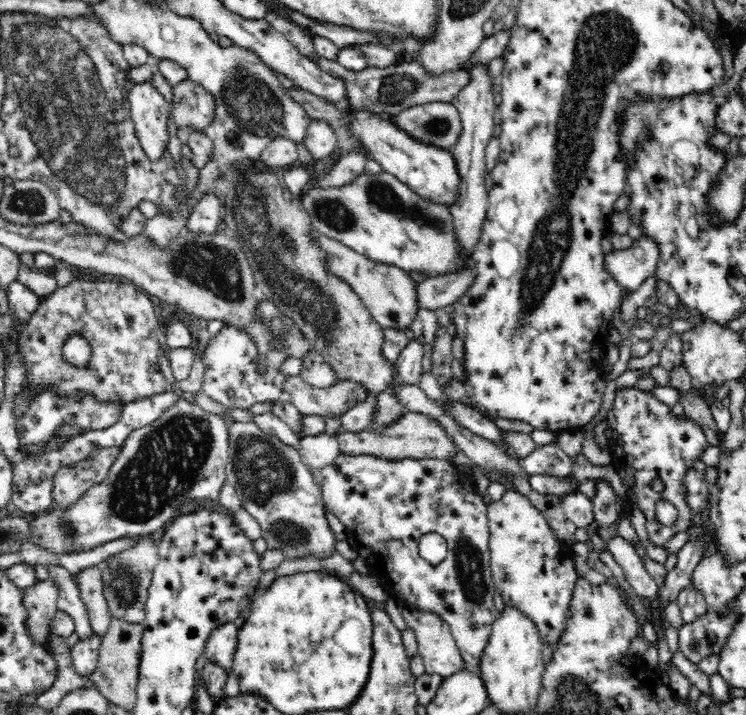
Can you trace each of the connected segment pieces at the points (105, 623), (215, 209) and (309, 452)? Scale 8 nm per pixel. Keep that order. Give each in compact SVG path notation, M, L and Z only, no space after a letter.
M98 565L86 566L71 574L71 580L80 592L90 618L93 634L103 638L111 621L108 601L104 596L104 576Z
M214 193L202 197L189 212L186 229L199 235L214 234L223 225L224 203Z
M326 432L300 438L298 449L302 462L310 469L328 466L341 453L336 435Z

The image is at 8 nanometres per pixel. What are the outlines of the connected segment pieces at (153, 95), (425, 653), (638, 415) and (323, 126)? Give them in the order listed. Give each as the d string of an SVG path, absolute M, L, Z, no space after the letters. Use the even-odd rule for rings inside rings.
M152 84L129 86L131 120L140 146L150 161L159 161L168 151L171 104Z
M404 607L402 616L407 628L414 631L426 673L439 674L445 679L468 668L450 627L438 615Z
M636 387L616 390L613 407L607 412L606 421L616 432L616 444L621 448L622 455L617 456L612 465L626 488L626 498L634 502L646 516L648 540L654 546L664 548L672 538L692 526L692 511L686 500L688 489L683 480L692 465L701 458L704 449L712 445L694 420L688 420L680 410L669 407L652 397L652 393ZM654 480L664 484L661 492L652 489ZM660 500L668 500L678 510L678 517L670 526L660 524L657 520L654 506Z
M312 119L302 142L312 158L322 160L336 151L336 133L324 121Z

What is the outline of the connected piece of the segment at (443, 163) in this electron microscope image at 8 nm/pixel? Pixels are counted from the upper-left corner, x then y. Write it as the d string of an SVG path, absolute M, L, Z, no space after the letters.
M344 103L342 110L349 110L354 115L351 129L353 133L369 146L372 158L381 165L383 172L392 174L399 182L406 184L422 198L429 199L441 205L451 207L459 201L459 187L462 175L458 171L458 164L450 150L426 145L392 125L392 121L386 121L378 114L368 112L355 112L350 105Z

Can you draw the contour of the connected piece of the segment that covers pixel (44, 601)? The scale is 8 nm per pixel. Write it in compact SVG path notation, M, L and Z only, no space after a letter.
M47 579L34 584L25 592L26 598L23 603L28 609L27 618L29 618L27 630L35 638L35 642L46 645L53 635L50 624L56 614L57 600L62 594L60 585Z

